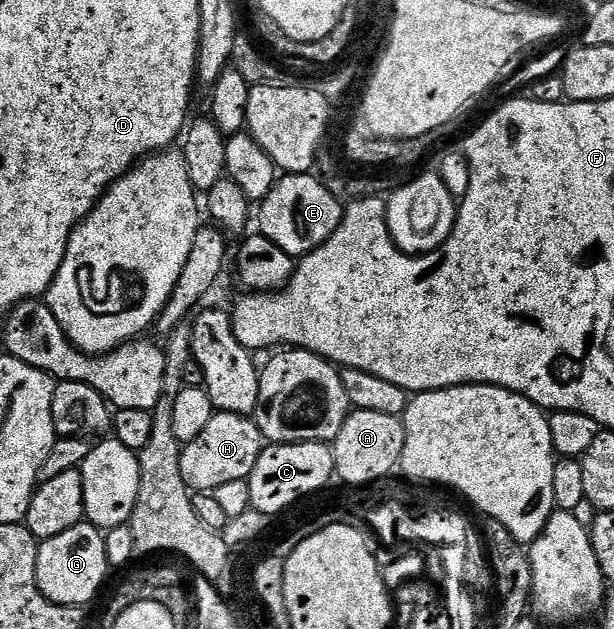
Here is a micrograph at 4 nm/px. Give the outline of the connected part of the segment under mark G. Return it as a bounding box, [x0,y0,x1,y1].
[36,522,110,606]

